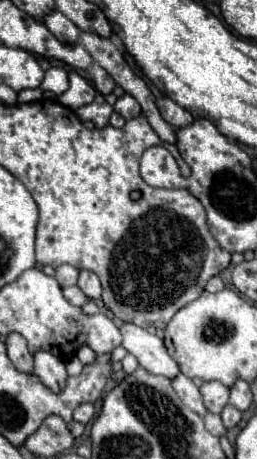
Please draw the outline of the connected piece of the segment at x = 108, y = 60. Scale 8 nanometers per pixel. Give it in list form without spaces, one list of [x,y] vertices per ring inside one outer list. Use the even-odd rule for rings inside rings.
[[[80,33],[78,43],[84,45],[86,51],[92,55],[92,59],[98,65],[102,65],[112,75],[112,79],[140,103],[142,115],[148,119],[148,123],[156,131],[156,135],[166,143],[176,143],[176,129],[160,117],[158,107],[154,103],[154,95],[150,93],[144,79],[140,79],[130,69],[122,51],[118,51],[110,43],[110,39],[100,39],[98,35],[92,35],[92,33]]]

